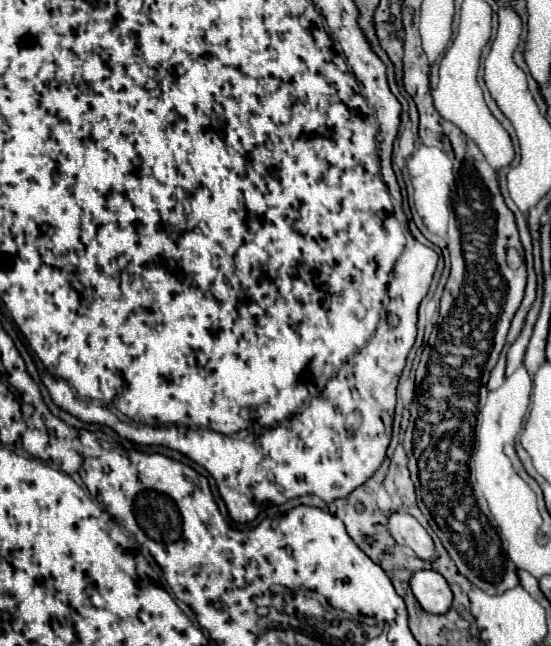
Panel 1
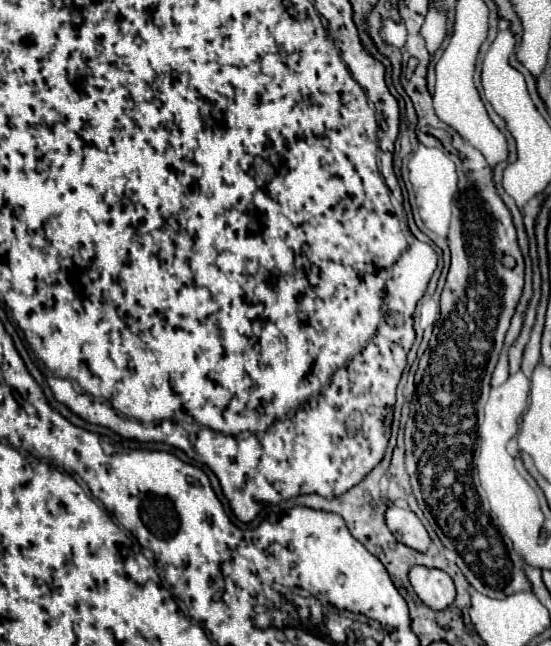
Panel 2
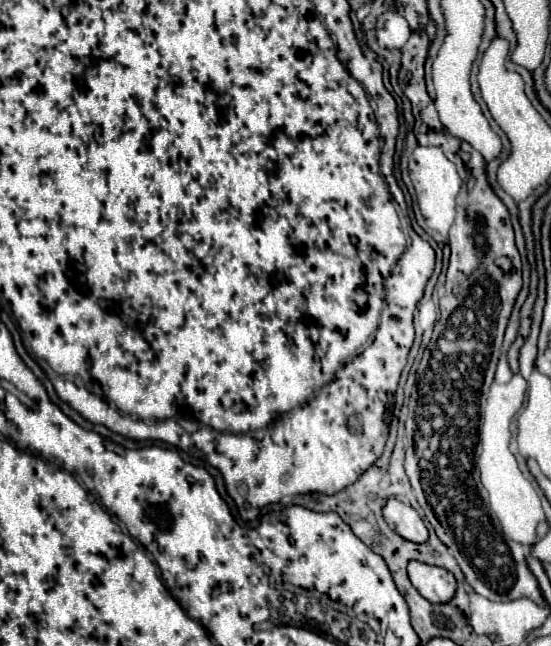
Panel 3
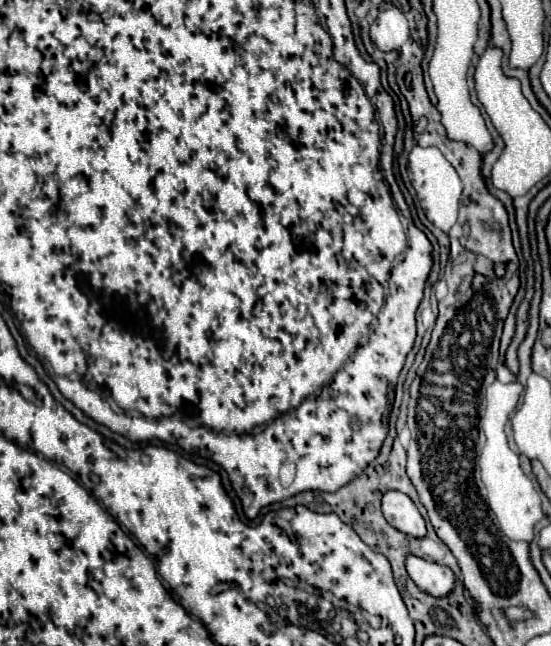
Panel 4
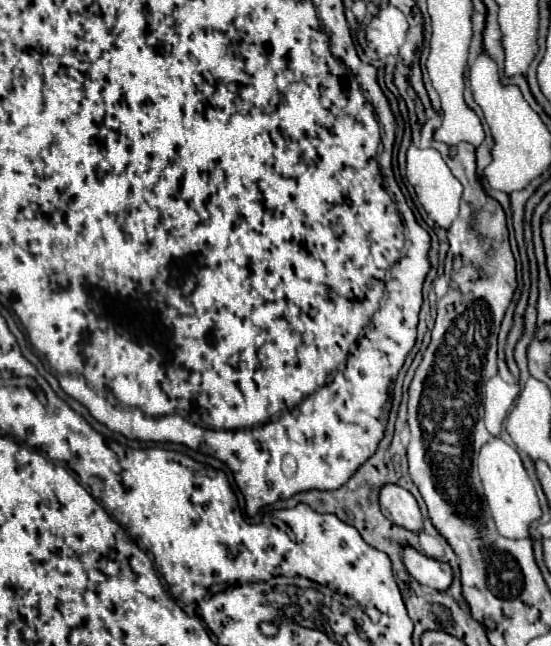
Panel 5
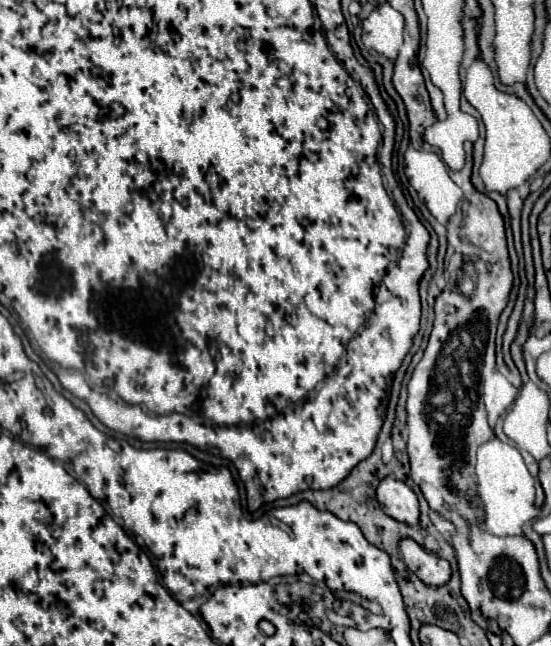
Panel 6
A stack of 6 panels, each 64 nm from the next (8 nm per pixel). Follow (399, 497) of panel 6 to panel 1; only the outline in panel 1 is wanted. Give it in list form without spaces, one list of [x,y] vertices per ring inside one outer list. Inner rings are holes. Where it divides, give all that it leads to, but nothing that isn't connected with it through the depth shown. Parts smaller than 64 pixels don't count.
[[[404,512],[392,514],[388,520],[388,528],[390,528],[392,538],[402,546],[412,548],[418,558],[428,560],[428,562],[432,562],[436,558],[434,556],[434,542],[430,538],[430,534],[410,514],[404,514]]]

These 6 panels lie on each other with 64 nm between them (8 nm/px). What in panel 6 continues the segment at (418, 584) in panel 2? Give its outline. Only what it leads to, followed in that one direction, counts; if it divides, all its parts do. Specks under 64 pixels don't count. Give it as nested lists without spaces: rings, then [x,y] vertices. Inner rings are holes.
[[[404,538],[400,542],[404,564],[428,586],[444,586],[450,580],[450,564],[438,558],[434,552],[420,548],[414,540]]]

